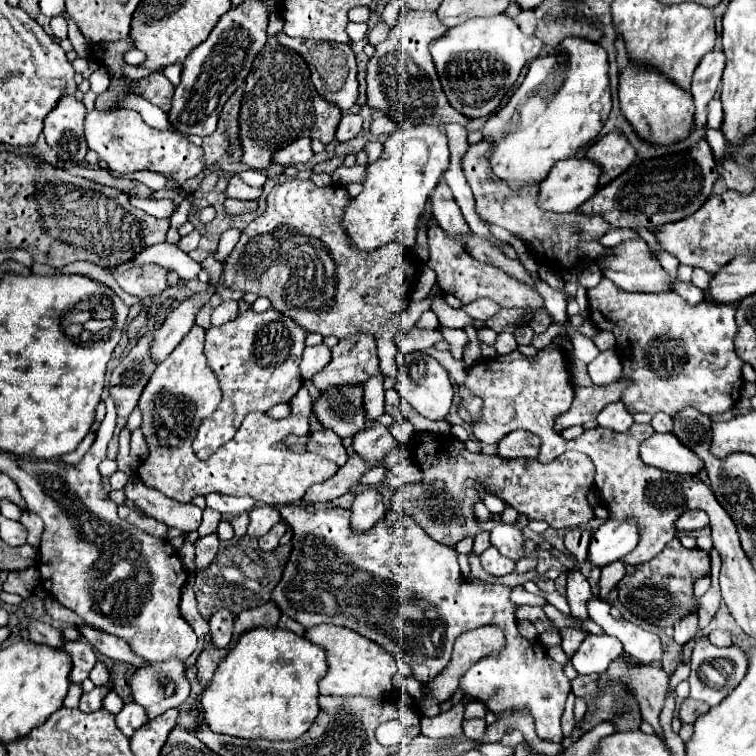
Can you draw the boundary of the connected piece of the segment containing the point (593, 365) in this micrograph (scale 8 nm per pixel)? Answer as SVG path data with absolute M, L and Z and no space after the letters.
M604 350L598 354L596 360L588 364L588 374L594 384L612 384L618 382L622 376L622 362L616 350Z

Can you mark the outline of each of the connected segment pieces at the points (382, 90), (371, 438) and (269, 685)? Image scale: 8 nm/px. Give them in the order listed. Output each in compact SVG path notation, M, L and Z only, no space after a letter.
M404 12L400 24L390 32L386 42L376 46L376 54L368 60L368 106L382 110L396 120L398 126L406 122L436 126L460 122L464 116L448 104L428 50L428 44L446 32L448 28L438 20L436 12Z
M370 420L370 424L372 426L368 430L362 430L354 436L352 448L356 452L360 452L372 466L376 466L392 448L398 446L398 442L390 434L388 426L376 422L376 420Z
M252 628L246 630L230 648L226 658L218 662L216 674L202 694L202 710L208 726L214 732L238 738L266 738L266 740L292 740L302 736L318 716L318 682L328 672L324 648L304 640L286 628Z

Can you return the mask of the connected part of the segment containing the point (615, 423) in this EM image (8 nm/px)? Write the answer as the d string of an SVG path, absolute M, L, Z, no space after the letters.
M614 402L614 404L604 406L600 410L600 414L596 416L596 420L602 428L610 428L614 432L626 432L630 428L630 424L634 422L632 414L624 408L622 402Z

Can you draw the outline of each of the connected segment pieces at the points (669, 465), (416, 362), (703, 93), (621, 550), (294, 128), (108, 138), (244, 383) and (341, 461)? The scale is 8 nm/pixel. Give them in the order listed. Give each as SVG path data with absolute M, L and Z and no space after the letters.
M654 432L640 444L640 458L648 466L656 466L664 472L696 474L702 470L702 464L694 452L684 448L672 436L672 432Z
M424 352L406 354L406 366L396 376L396 392L400 394L402 400L406 400L412 408L416 408L428 420L444 420L450 410L454 390L450 384L448 370L438 360L436 362L432 362L432 360L436 360L436 358L432 358Z
M708 52L702 62L698 64L694 78L692 78L692 88L690 94L696 104L696 114L694 114L694 124L698 128L706 126L706 114L708 114L708 102L712 100L714 92L718 90L720 78L724 70L724 54L722 52Z
M606 520L590 540L588 560L594 566L606 566L630 554L640 540L640 528L636 520Z
M276 46L274 52L268 50L268 54L260 52L244 84L240 108L242 162L252 170L266 170L274 154L298 138L308 136L328 144L334 140L340 118L340 108L316 92L310 80L310 68L298 52L282 46Z
M94 108L92 112L86 114L84 136L86 136L88 148L94 150L110 166L110 170L160 172L170 180L166 188L178 188L184 180L202 172L200 146L190 144L188 138L180 132L172 134L172 132L160 132L156 128L150 128L136 110L116 108L116 110L104 112L104 110Z
M248 310L246 314L238 314L236 320L228 322L224 326L218 326L218 328L212 326L206 330L204 354L208 358L208 366L212 370L216 370L216 376L220 378L224 398L222 398L218 410L200 424L198 434L194 438L192 448L200 460L208 460L220 446L224 446L228 440L232 440L246 414L266 412L268 408L272 408L276 404L286 404L302 388L304 380L300 376L298 364L300 364L300 356L304 350L304 338L306 338L306 332L300 326L296 326L294 320L288 320L284 314L280 314L276 310L266 310L262 314Z
M332 430L312 432L308 436L308 442L306 442L306 452L320 454L320 456L336 462L338 466L344 466L346 460L348 460L348 454L346 454L342 440Z

